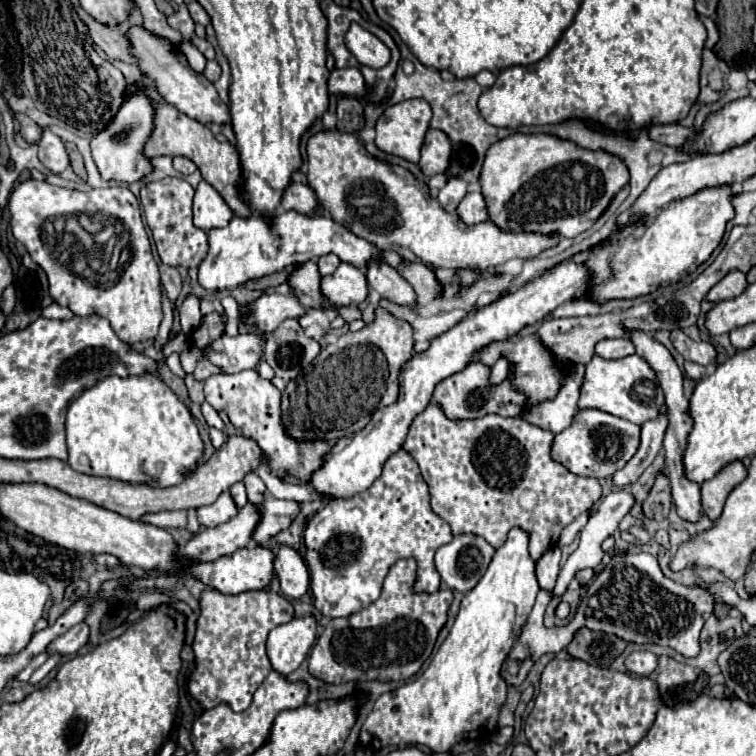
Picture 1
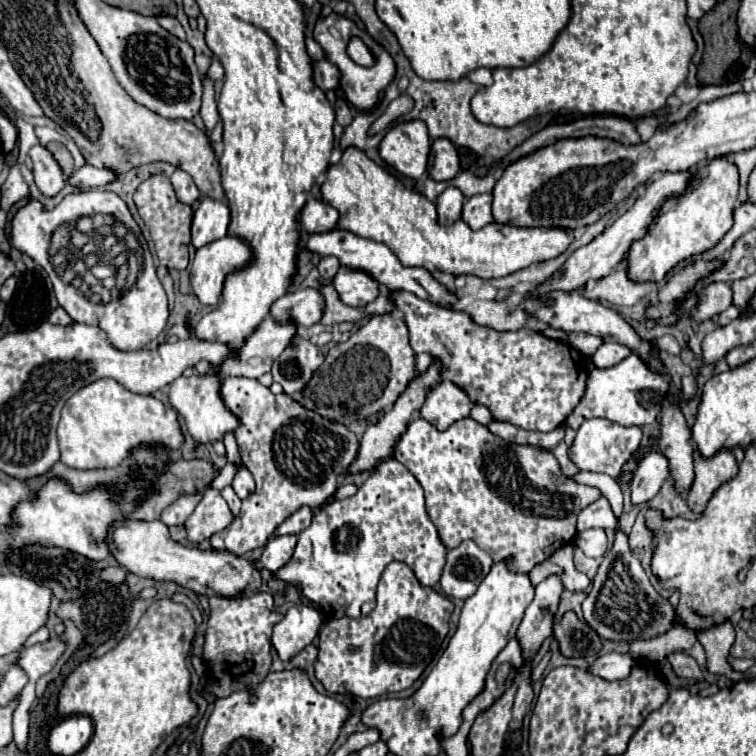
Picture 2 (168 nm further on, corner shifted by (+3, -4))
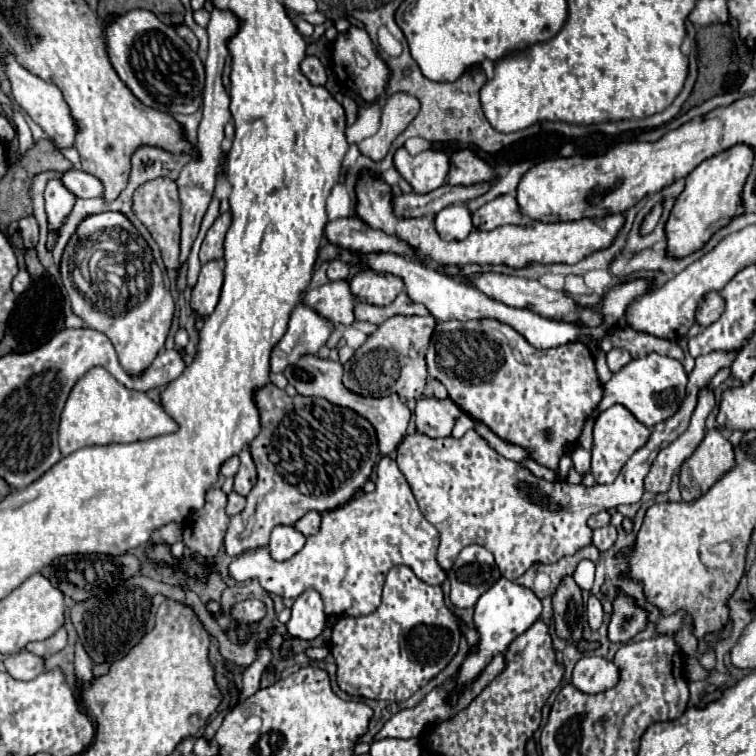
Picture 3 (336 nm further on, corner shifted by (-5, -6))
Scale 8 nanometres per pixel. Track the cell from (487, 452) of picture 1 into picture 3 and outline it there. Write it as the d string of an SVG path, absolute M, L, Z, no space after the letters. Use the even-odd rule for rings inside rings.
M714 351L696 357L696 367L688 375L686 401L678 413L658 423L648 443L638 449L620 475L610 485L570 485L536 479L528 469L516 461L508 461L498 455L476 431L466 431L462 439L444 437L430 439L420 433L406 435L398 445L398 467L404 473L422 515L438 529L438 565L450 571L458 553L476 543L486 547L500 567L502 577L514 581L534 563L556 563L566 555L574 555L578 549L590 545L588 517L604 509L638 503L644 493L644 477L656 459L658 451L672 443L690 423L690 415L698 403L698 391L710 383L718 369L730 367L736 353Z

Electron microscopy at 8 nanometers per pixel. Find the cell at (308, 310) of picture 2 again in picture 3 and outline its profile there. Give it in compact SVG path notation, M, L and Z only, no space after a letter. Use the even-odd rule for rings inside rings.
M330 281L318 289L310 289L304 297L304 303L316 309L334 325L352 325L356 321L356 295L350 291L348 281Z

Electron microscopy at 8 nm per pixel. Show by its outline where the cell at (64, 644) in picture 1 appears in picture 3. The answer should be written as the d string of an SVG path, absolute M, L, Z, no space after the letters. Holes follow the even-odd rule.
M18 651L14 655L8 655L4 659L4 665L14 679L24 679L24 681L34 679L38 673L44 671L44 659L28 651Z

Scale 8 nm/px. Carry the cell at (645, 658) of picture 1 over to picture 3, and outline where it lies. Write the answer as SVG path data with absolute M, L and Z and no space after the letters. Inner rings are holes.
M582 657L572 671L570 681L578 691L594 695L600 691L606 691L618 683L618 669L612 661L606 661L602 657Z

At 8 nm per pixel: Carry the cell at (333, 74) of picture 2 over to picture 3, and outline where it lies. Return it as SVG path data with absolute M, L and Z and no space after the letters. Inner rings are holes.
M306 55L304 61L300 63L300 71L306 75L306 79L308 79L312 85L324 85L324 83L326 83L326 69L324 69L324 65L320 63L318 57Z

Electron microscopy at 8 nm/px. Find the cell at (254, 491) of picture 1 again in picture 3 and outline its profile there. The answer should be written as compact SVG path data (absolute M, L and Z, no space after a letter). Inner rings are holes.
M242 449L238 457L240 457L240 471L234 477L234 491L238 495L248 495L256 483L256 467L248 449Z

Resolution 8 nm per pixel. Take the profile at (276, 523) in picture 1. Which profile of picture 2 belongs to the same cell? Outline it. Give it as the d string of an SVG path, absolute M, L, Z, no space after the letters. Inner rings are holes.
M304 505L296 513L292 513L282 525L278 525L274 535L290 535L290 533L298 535L302 529L306 529L310 525L310 521L312 521L312 509L308 505Z

